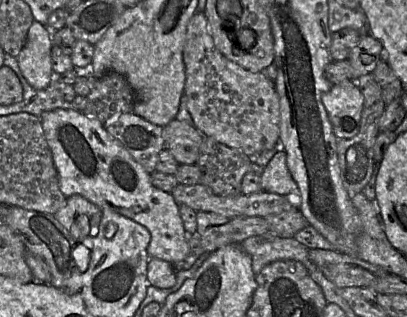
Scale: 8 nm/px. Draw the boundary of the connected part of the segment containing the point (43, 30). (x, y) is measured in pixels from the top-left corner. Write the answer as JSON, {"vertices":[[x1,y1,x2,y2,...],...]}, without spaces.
{"vertices":[[34,20,17,61,22,75,36,90,46,89,54,77,52,47,52,31]]}

